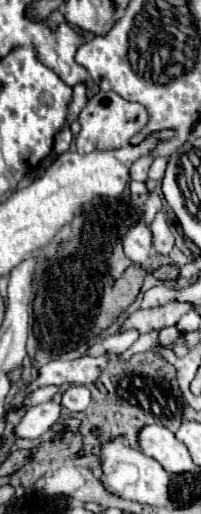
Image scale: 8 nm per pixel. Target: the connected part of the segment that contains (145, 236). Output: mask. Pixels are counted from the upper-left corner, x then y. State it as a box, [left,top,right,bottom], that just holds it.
[122,222,152,264]

